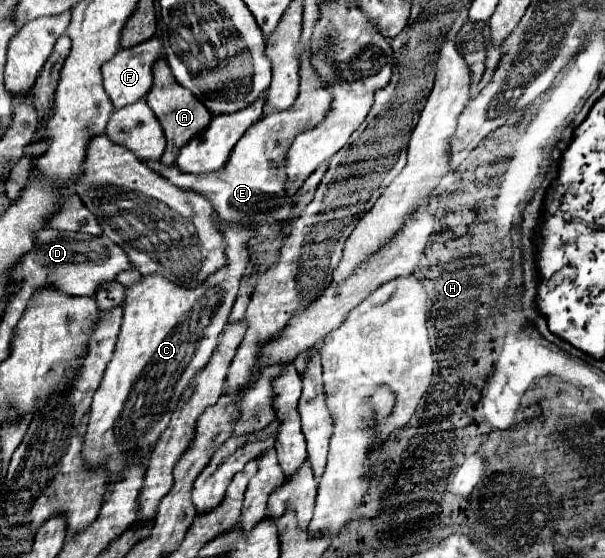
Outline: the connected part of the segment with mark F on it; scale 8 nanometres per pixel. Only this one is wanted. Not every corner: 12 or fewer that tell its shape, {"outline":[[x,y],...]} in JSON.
{"outline":[[160,38],[120,50],[102,66],[114,108],[146,96]]}

